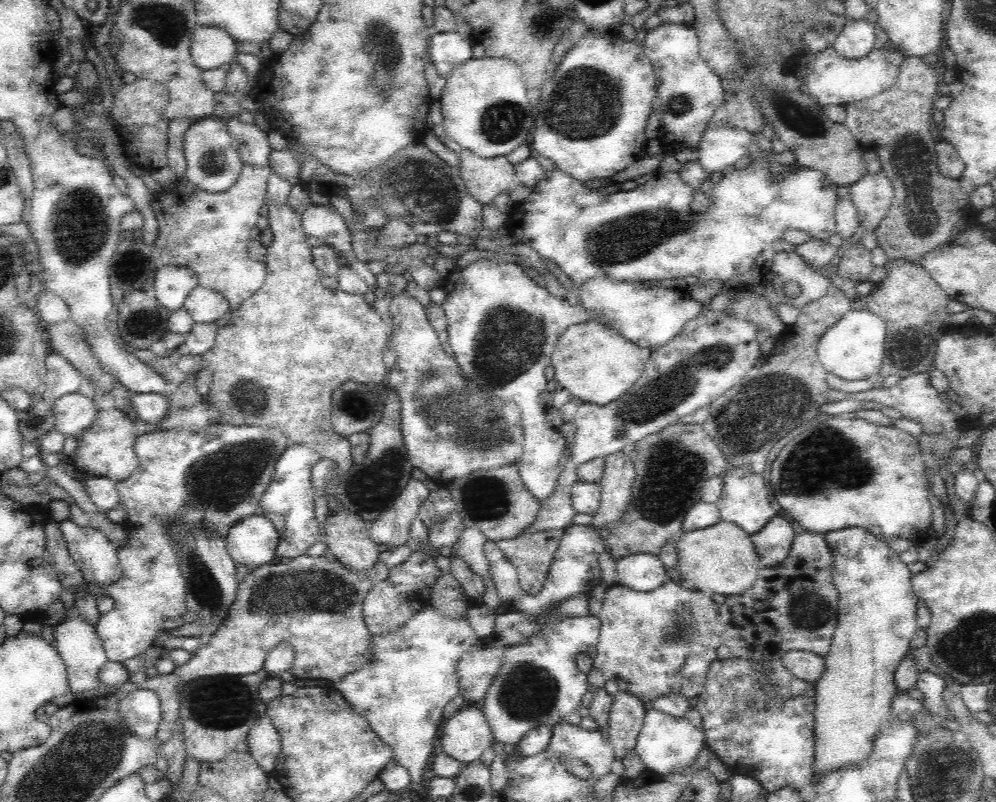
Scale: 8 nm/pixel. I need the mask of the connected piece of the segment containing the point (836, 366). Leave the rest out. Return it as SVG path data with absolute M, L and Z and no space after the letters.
M851 309L826 329L817 344L817 355L830 375L842 380L875 380L885 355L886 323L866 310Z

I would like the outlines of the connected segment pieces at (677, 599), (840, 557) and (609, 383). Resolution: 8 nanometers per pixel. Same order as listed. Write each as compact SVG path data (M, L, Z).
M672 579L648 592L638 592L622 584L608 585L596 617L600 632L593 667L600 670L606 680L616 682L620 690L636 696L642 702L650 702L670 693L694 698L703 691L710 664L717 659L716 649L722 646L724 623L718 616L718 608L719 605L710 595L686 590Z
M850 527L828 532L828 534L826 534L826 542L828 542L833 556L832 578L834 586L838 591L838 614L837 626L836 630L834 630L834 636L829 648L829 653L824 657L826 668L824 669L822 676L815 682L815 760L813 770L815 775L814 783L816 784L818 784L818 782L822 782L826 774L838 772L840 768L848 767L856 763L864 763L866 758L870 758L870 756L872 756L876 736L882 732L882 728L884 728L890 720L894 720L894 714L892 714L892 701L896 698L899 692L894 682L894 675L897 671L898 665L902 662L902 659L905 658L906 653L909 651L910 644L912 644L912 638L914 638L916 630L918 630L918 626L916 625L916 604L918 598L913 593L913 586L911 583L913 574L910 572L908 565L900 560L899 554L889 547L886 539L878 538L869 530L862 527Z
M588 320L569 326L561 334L554 346L551 366L554 367L555 380L570 392L573 400L604 406L620 399L641 378L650 353L649 348L640 348L637 344L626 340L608 324Z

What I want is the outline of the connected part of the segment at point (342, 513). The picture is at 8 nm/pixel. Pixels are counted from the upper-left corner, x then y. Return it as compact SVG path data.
M336 509L328 514L324 541L338 562L354 572L366 572L378 562L378 545L369 536L366 522L356 512Z

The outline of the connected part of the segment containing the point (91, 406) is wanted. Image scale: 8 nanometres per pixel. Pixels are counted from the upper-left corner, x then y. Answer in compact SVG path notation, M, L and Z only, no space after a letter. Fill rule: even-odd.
M68 392L52 401L55 429L65 436L78 436L96 420L98 409L94 401L80 392Z

